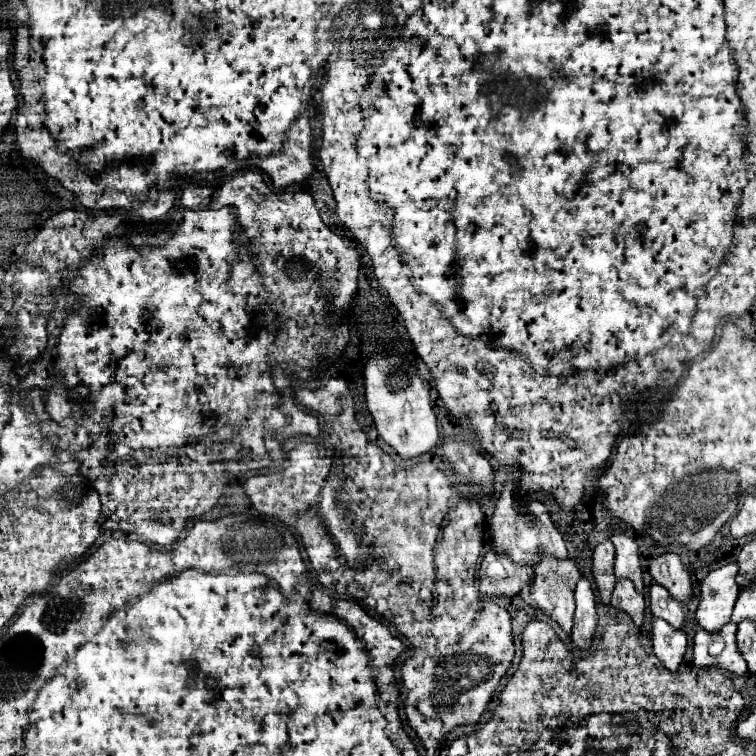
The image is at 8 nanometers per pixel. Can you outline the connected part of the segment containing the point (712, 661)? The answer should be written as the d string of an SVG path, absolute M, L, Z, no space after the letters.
M728 622L720 632L708 634L698 630L694 638L694 666L698 668L724 668L738 676L744 676L746 660L736 648L736 624Z

